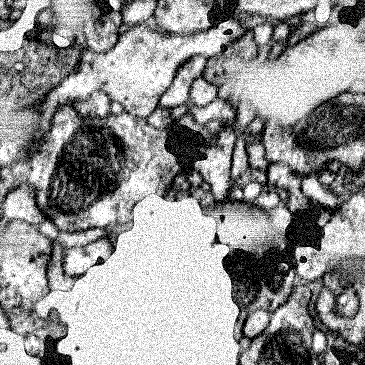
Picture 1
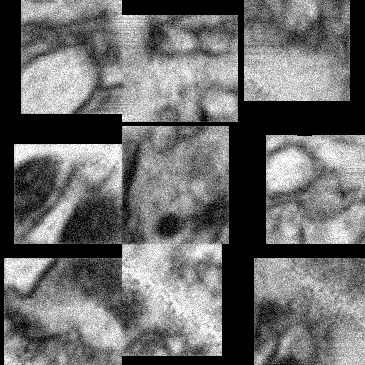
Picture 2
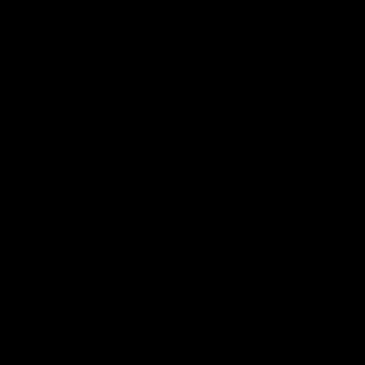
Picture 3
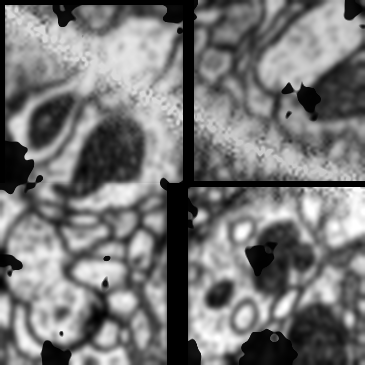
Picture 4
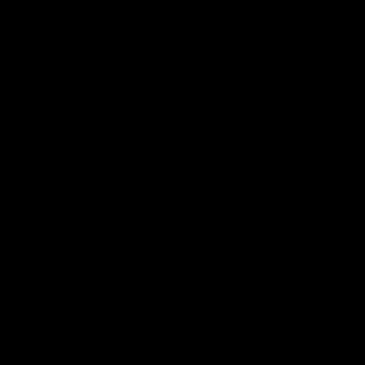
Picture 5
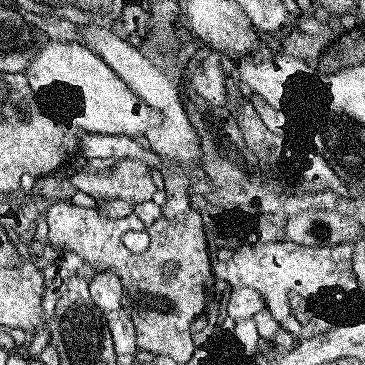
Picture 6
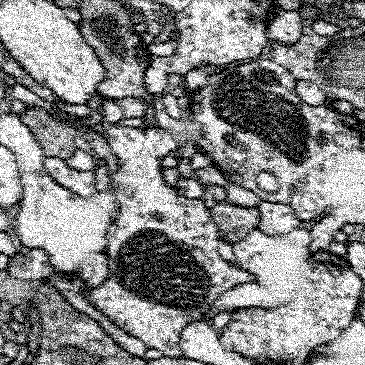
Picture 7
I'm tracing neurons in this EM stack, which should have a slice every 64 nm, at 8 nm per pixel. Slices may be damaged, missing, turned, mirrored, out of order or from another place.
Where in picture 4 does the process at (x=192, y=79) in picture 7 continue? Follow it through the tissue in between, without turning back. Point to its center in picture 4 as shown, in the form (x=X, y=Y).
(x=311, y=207)

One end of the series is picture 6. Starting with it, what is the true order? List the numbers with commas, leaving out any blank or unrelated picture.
6, 2, 4, 1, 7

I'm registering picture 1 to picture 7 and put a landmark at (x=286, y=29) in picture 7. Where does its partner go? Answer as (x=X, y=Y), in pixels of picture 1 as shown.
(x=321, y=308)

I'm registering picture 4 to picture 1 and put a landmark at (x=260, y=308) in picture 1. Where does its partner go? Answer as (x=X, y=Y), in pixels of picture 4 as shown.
(x=289, y=293)

